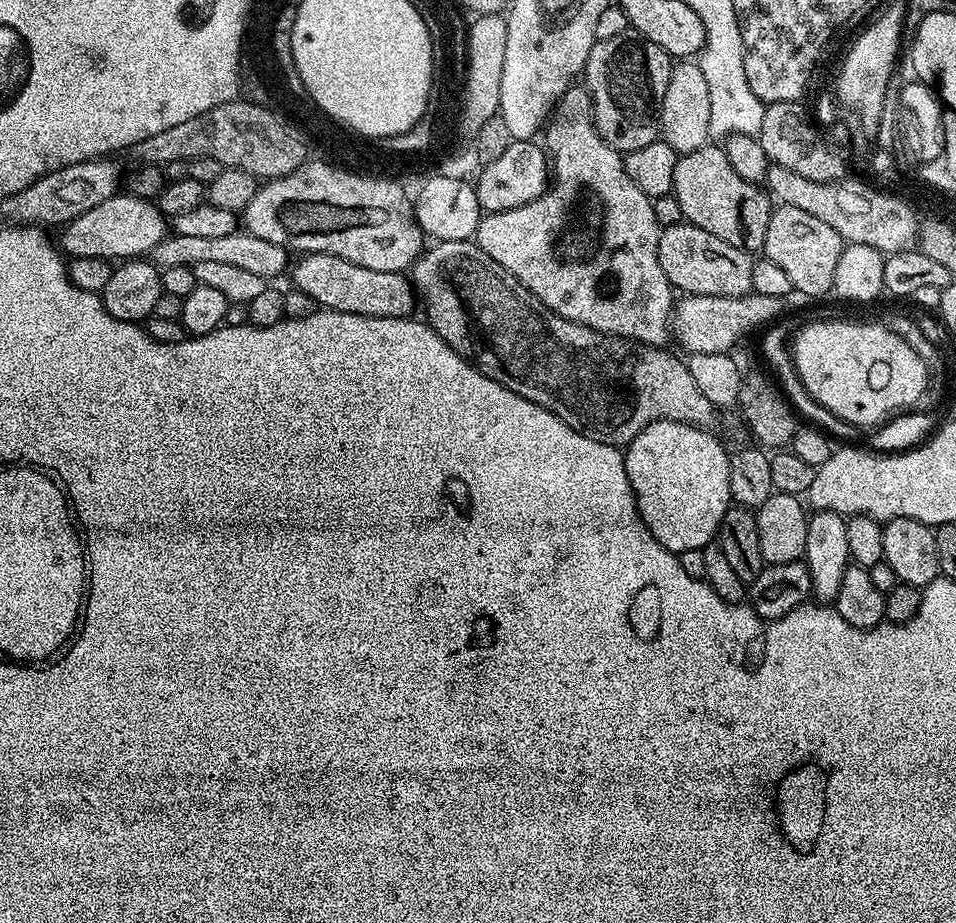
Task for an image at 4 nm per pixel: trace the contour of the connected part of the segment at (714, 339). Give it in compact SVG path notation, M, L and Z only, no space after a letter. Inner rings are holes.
M754 291L749 292L747 296L735 296L734 298L684 294L675 301L670 317L670 332L674 340L685 348L685 353L731 353L732 347L743 336L750 335L755 328L763 329L765 326L771 325L776 320L775 316L783 310L784 304L783 299L767 297L766 294Z

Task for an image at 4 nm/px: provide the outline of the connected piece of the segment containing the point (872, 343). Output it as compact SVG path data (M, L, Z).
M816 320L791 341L796 372L804 388L826 410L846 423L876 426L924 396L930 375L922 358L883 323L855 324L852 320Z

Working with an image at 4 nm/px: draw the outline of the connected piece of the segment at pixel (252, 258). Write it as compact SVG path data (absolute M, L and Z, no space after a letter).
M238 230L234 234L226 234L223 238L201 238L169 234L158 246L154 246L150 259L157 268L163 270L170 266L186 266L192 269L198 262L227 262L230 266L238 266L242 270L250 270L258 274L265 282L272 282L275 276L280 276L290 268L289 249L278 246L274 242L266 242L247 230Z

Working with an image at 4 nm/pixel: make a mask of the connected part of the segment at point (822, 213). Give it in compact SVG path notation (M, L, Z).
M772 164L766 177L766 188L773 201L783 206L794 206L794 210L806 210L806 214L814 214L826 226L838 230L840 237L850 244L874 246L885 254L894 252L894 246L902 244L910 230L912 218L904 204L897 204L887 196L878 196L876 186L863 184L860 180L811 180L794 170L784 168L780 164Z

